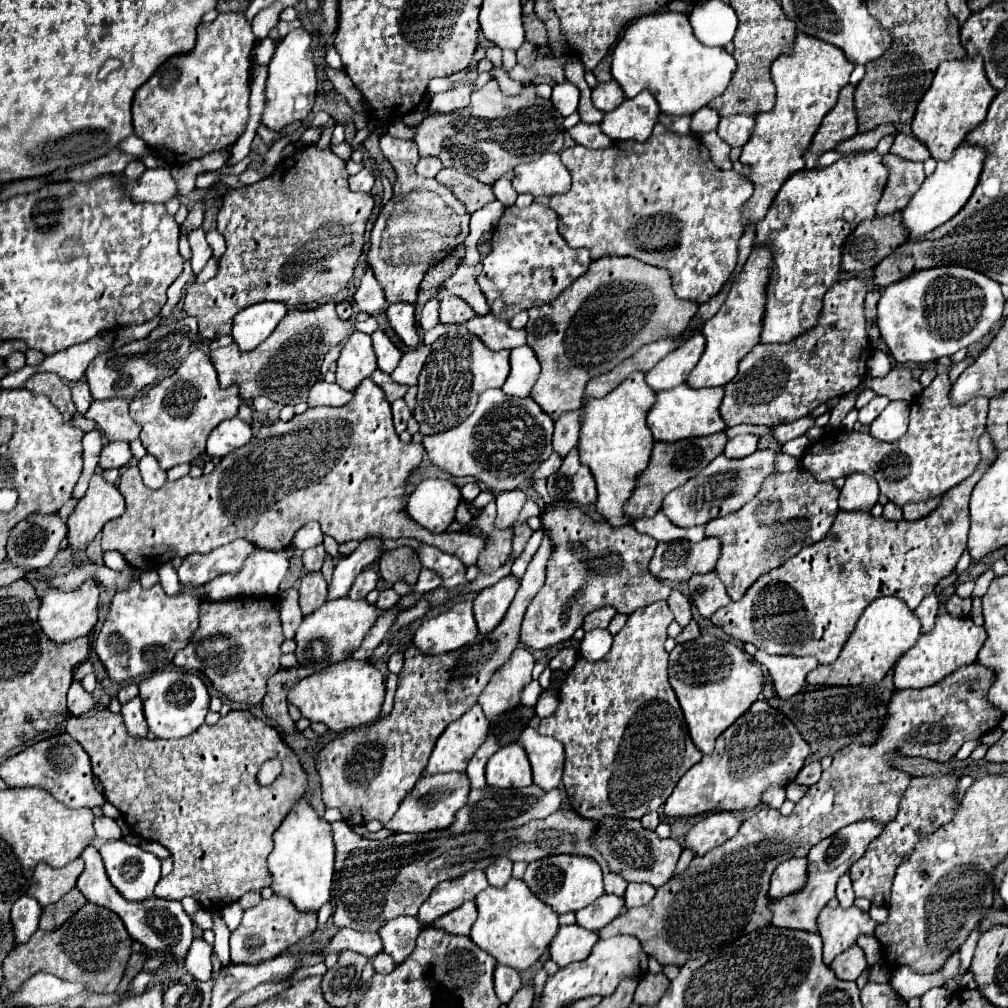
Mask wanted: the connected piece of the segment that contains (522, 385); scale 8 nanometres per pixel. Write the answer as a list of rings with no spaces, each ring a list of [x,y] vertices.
[[[529,346],[511,350],[511,374],[503,384],[503,392],[517,398],[527,398],[539,378],[541,366]]]

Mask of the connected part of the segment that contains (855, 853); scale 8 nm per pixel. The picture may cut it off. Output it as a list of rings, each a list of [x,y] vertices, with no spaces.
[[[861,820],[861,822],[841,828],[833,836],[829,836],[823,842],[819,842],[817,846],[813,846],[807,856],[809,858],[809,884],[799,894],[791,894],[781,900],[771,900],[771,912],[773,912],[771,924],[781,926],[781,928],[817,932],[817,916],[819,916],[821,908],[831,898],[835,898],[835,886],[837,886],[839,876],[843,872],[847,872],[851,868],[851,864],[857,862],[865,854],[869,842],[875,840],[883,832],[883,828],[885,828],[885,824],[879,820]]]

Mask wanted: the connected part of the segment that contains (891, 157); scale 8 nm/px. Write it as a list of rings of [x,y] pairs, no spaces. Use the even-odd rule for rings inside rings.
[[[887,154],[883,156],[883,164],[889,168],[889,178],[877,204],[877,218],[901,212],[925,180],[923,162],[911,162],[895,154]]]

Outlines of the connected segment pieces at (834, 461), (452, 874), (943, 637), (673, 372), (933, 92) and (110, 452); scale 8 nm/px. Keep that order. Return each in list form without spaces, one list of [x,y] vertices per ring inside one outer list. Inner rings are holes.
[[[939,374],[931,386],[921,392],[919,400],[911,404],[909,430],[897,444],[875,440],[869,432],[839,430],[813,442],[801,458],[803,468],[809,470],[817,482],[833,482],[853,472],[869,474],[877,480],[881,494],[897,506],[943,496],[977,468],[981,460],[979,438],[985,434],[985,418],[989,412],[989,400],[981,396],[963,406],[953,406],[949,388],[949,376]]]
[[[557,810],[555,814],[529,822],[527,826],[505,830],[499,834],[471,832],[459,838],[451,838],[445,830],[427,832],[427,834],[395,834],[381,842],[371,842],[349,830],[347,822],[333,822],[333,838],[335,838],[335,882],[333,882],[333,898],[335,898],[335,926],[351,928],[357,932],[379,930],[387,920],[393,920],[401,914],[415,916],[419,906],[429,898],[431,890],[443,882],[463,876],[469,870],[481,868],[489,864],[493,858],[507,856],[513,862],[525,860],[533,862],[553,854],[573,854],[587,856],[595,860],[603,870],[603,882],[607,894],[623,896],[627,888],[627,880],[621,874],[615,874],[605,858],[597,852],[591,838],[597,832],[597,824],[593,820],[585,820],[573,810]]]
[[[951,614],[937,616],[937,624],[931,634],[921,634],[919,642],[905,652],[895,664],[893,682],[895,688],[927,688],[941,682],[945,676],[953,674],[961,666],[969,666],[977,660],[977,654],[985,642],[987,634],[981,626],[975,626],[971,618],[955,618]]]
[[[701,332],[693,334],[683,346],[669,352],[653,370],[645,374],[647,384],[655,390],[671,390],[687,380],[691,370],[697,366],[705,350],[705,336]]]
[[[951,60],[941,62],[939,70],[935,72],[935,80],[931,88],[921,98],[917,112],[911,122],[911,130],[915,138],[925,144],[931,152],[931,158],[935,160],[949,160],[953,152],[959,148],[967,132],[971,132],[975,126],[979,126],[985,116],[991,100],[997,96],[997,90],[991,88],[983,74],[983,60]]]
[[[109,442],[101,450],[99,466],[103,470],[107,470],[107,468],[121,468],[121,466],[125,466],[131,460],[131,456],[133,454],[131,454],[127,442]]]

